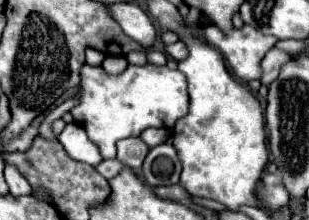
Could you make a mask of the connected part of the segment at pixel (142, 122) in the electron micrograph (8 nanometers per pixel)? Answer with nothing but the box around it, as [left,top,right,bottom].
[71,62,189,158]

